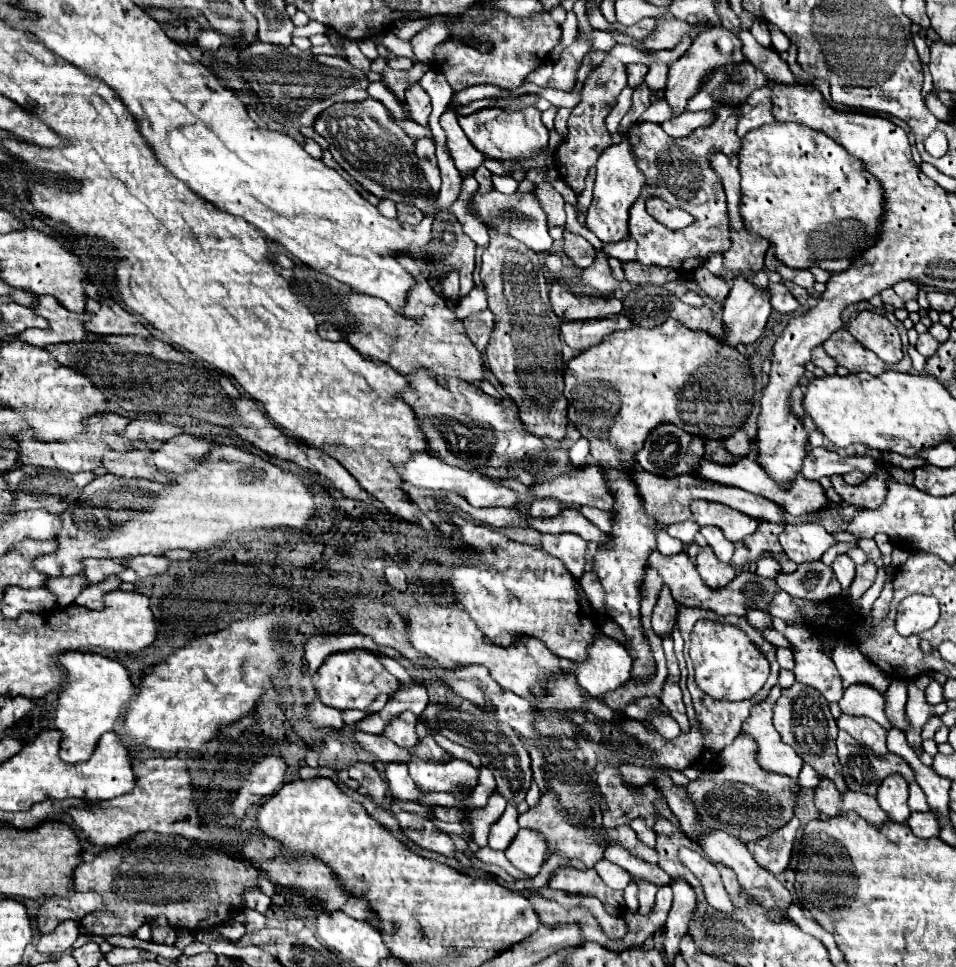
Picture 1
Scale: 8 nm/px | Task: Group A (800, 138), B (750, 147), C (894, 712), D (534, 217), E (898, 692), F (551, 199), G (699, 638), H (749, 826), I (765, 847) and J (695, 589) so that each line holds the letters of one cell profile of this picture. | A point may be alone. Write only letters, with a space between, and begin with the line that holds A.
A B
C E
D
F
G
H
I
J

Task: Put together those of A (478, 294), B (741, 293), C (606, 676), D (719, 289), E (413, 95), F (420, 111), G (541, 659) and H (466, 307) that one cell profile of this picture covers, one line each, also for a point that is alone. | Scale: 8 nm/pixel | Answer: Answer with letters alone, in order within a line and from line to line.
A H
B
C
D
E F
G

